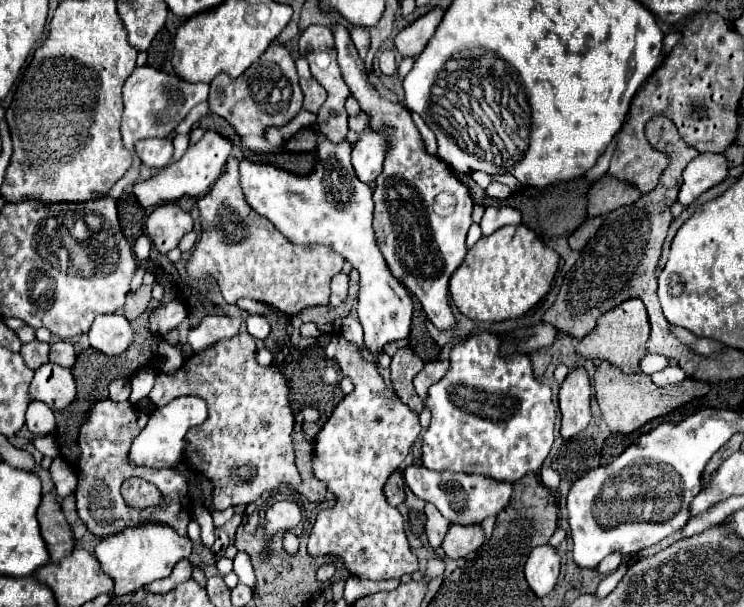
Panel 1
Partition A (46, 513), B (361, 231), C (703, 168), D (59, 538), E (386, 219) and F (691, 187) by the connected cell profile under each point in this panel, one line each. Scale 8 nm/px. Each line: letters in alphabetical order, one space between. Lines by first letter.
A D
B
C F
E

